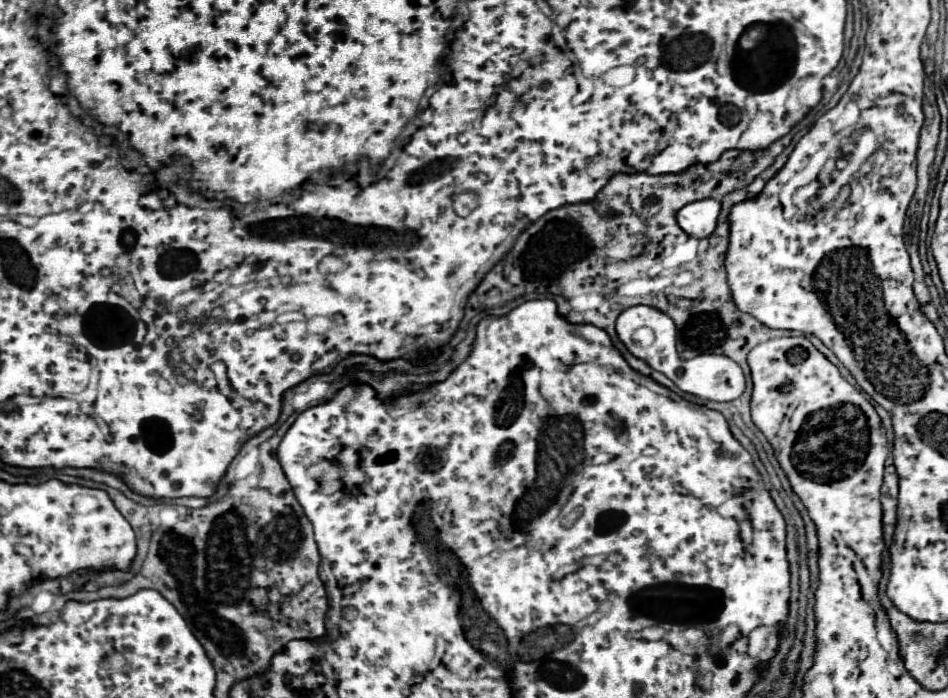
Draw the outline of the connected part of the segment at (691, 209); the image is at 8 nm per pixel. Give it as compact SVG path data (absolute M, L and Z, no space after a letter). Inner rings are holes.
M713 198L691 202L689 206L683 206L677 212L677 224L689 238L701 240L715 232L719 212L721 212L721 202Z

